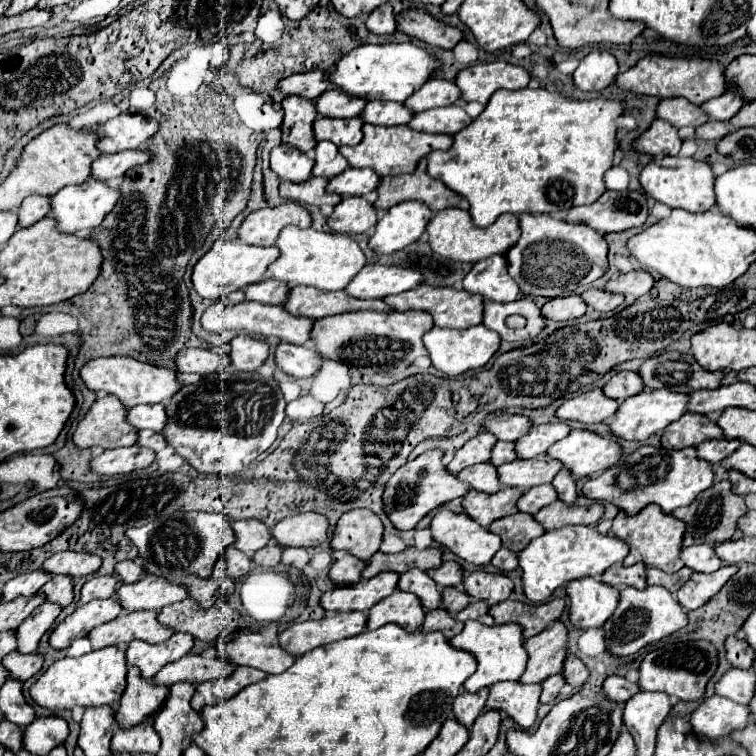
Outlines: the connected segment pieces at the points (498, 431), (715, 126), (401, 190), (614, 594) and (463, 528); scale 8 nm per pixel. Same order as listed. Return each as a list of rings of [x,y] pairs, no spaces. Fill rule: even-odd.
[[[500,414],[484,424],[498,440],[516,442],[520,436],[524,436],[532,428],[532,420],[524,414]]]
[[[708,120],[706,124],[696,128],[696,138],[700,140],[720,140],[726,134],[728,134],[728,128],[724,126],[724,122],[716,122],[716,120]]]
[[[424,158],[418,162],[412,174],[382,178],[376,192],[378,192],[378,200],[372,204],[374,210],[388,210],[390,206],[400,204],[404,200],[420,200],[432,210],[432,214],[448,206],[468,210],[468,202],[462,196],[446,188],[440,180],[430,178],[426,174]]]
[[[596,578],[572,580],[566,590],[570,600],[570,620],[578,628],[602,626],[612,616],[620,600],[618,588]]]
[[[440,510],[432,518],[432,538],[450,548],[462,560],[472,562],[476,566],[488,564],[494,554],[502,548],[500,536],[480,526],[468,514],[456,514],[452,510]]]

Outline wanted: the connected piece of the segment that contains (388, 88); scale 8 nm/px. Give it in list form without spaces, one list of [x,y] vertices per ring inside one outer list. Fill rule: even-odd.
[[[364,44],[342,56],[334,70],[326,74],[328,82],[334,84],[348,96],[356,96],[362,100],[394,100],[402,102],[408,94],[416,92],[428,78],[432,78],[438,62],[420,46],[406,44]]]

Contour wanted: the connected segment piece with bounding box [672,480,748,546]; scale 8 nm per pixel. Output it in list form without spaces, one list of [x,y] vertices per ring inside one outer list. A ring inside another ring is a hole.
[[[722,480],[722,482],[716,482],[712,488],[700,492],[700,496],[692,504],[684,508],[676,508],[672,514],[688,522],[686,532],[684,532],[684,546],[692,546],[692,544],[718,544],[718,542],[730,540],[736,530],[738,518],[744,516],[746,510],[748,508],[746,508],[744,496],[732,490],[730,480]]]

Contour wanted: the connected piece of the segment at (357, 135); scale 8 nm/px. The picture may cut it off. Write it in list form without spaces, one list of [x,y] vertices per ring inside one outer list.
[[[318,118],[314,122],[314,136],[316,140],[330,140],[336,146],[356,146],[362,140],[362,120],[360,118],[348,118],[348,120],[336,120],[336,118]]]

